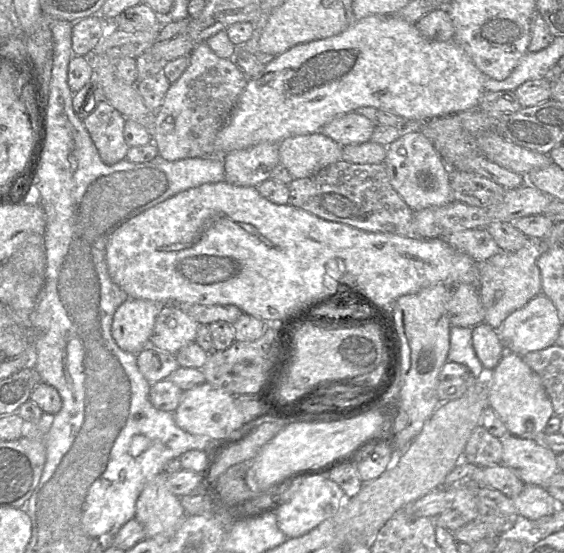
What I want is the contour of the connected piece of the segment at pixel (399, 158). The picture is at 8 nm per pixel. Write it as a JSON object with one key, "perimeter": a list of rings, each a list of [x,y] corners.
{"perimeter":[[[419,128],[404,130],[397,140],[388,145],[383,163],[392,187],[413,211],[439,207],[454,201],[449,181],[450,168]]]}

